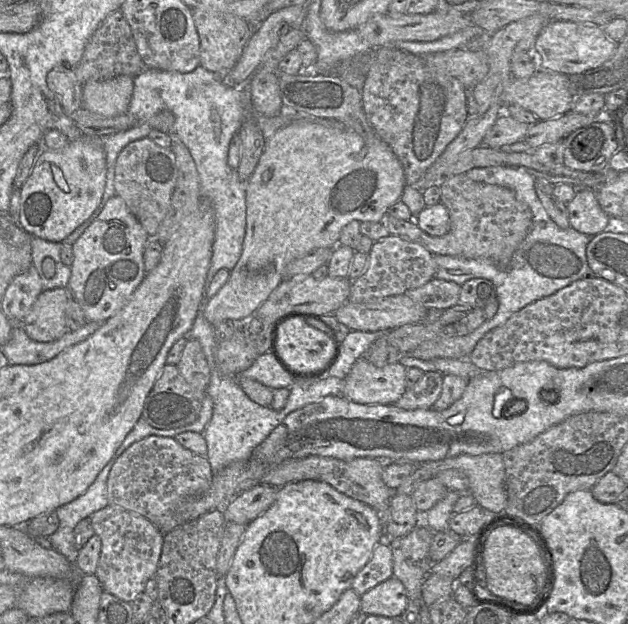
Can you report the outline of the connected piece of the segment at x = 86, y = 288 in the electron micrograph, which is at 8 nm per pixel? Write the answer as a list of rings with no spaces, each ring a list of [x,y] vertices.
[[[115,194],[108,199],[101,213],[72,245],[73,262],[67,288],[71,298],[82,308],[87,322],[105,322],[114,316],[143,281],[146,275],[143,253],[148,238],[148,233],[128,209],[124,200]]]

